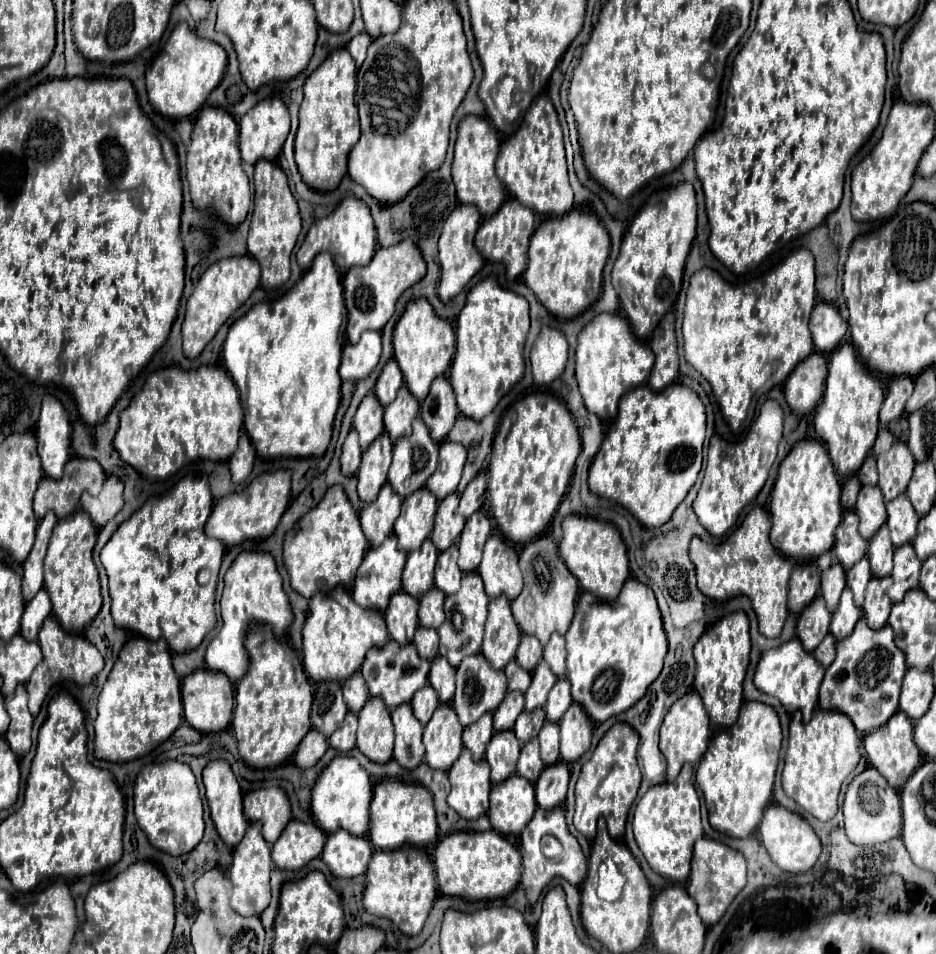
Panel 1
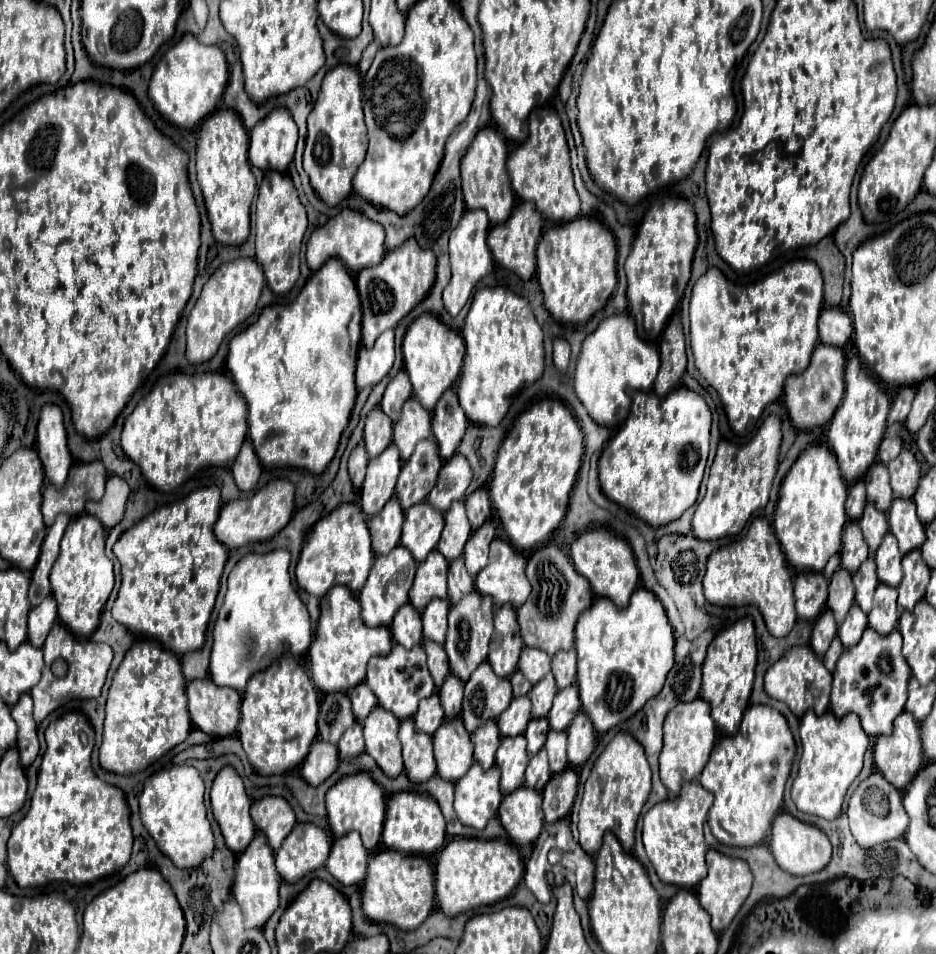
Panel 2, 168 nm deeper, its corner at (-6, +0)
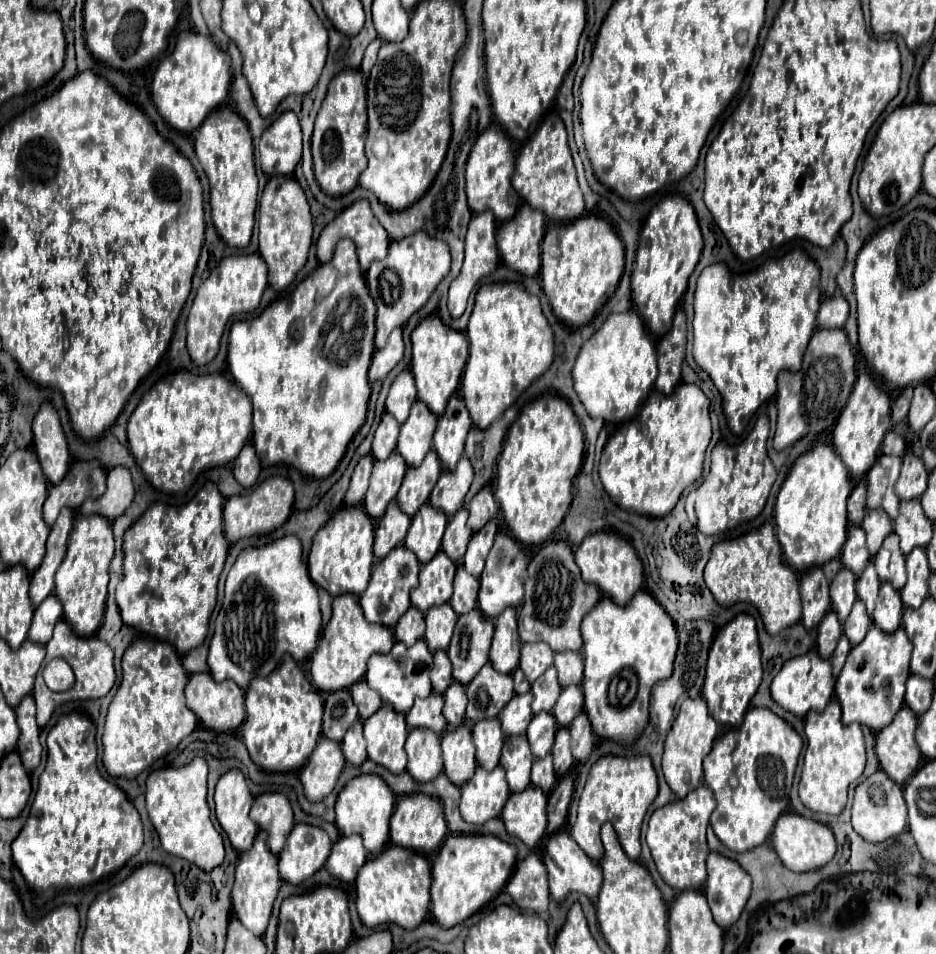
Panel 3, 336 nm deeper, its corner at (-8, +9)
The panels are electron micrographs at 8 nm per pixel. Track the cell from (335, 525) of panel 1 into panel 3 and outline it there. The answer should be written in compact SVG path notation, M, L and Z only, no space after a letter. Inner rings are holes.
M362 505L356 507L342 507L338 509L330 521L314 535L312 549L308 555L308 573L310 579L320 585L322 589L330 589L328 593L332 597L342 595L342 593L352 593L352 595L362 595L364 587L368 587L372 563L374 563L374 553L372 553L372 543L374 543L374 523L366 515Z

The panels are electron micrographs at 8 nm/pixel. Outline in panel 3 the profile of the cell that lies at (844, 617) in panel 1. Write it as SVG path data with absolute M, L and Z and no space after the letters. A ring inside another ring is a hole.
M856 599L850 617L844 621L844 633L850 639L850 643L852 645L860 643L864 639L864 635L866 635L866 631L868 631L870 625L872 625L872 619L870 619L864 603L860 599Z

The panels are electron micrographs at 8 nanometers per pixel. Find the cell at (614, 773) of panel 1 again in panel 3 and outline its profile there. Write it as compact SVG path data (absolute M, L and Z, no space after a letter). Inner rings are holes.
M604 755L600 757L590 773L584 787L584 793L580 797L578 805L578 819L572 827L572 837L580 845L580 849L592 859L600 861L604 855L604 847L600 838L602 823L610 821L618 833L620 845L626 851L630 859L640 857L640 827L642 819L654 801L658 793L658 781L656 771L652 765L652 759L648 755L638 755L634 759L618 757L618 755Z

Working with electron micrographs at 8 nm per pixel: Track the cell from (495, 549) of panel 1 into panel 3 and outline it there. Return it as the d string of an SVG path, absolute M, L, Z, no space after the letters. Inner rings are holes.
M498 533L494 547L486 559L486 567L480 575L480 591L478 591L478 609L488 615L488 617L496 617L500 615L500 611L504 611L504 607L520 607L524 601L524 583L528 579L526 573L526 565L528 559L520 547L520 543L516 539L512 539L506 533Z

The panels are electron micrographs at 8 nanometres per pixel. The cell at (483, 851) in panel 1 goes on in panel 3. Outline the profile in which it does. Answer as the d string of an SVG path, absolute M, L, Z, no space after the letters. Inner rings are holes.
M450 835L432 865L432 915L438 925L454 927L494 899L516 867L518 849L496 835Z

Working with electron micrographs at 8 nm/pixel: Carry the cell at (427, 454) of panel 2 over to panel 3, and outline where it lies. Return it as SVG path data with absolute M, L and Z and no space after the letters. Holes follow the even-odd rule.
M430 451L424 457L422 465L408 467L402 487L396 495L396 501L398 501L400 509L406 511L406 515L412 517L418 511L418 507L428 501L440 473L442 473L442 467L440 467L440 459L438 459L436 451Z

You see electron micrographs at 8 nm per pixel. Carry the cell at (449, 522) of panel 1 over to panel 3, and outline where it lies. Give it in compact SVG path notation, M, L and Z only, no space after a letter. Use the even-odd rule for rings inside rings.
M462 507L460 511L456 511L450 519L448 519L448 527L444 531L444 539L442 539L442 551L454 561L460 563L468 541L472 537L472 529L466 525L468 521L468 511Z

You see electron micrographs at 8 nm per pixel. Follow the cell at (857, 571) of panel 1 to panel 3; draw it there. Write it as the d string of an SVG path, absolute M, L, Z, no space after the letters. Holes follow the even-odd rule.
M870 559L870 563L862 571L862 575L856 579L856 593L866 603L868 613L874 611L874 603L876 603L876 597L878 597L878 589L880 589L880 579L876 575L874 561Z

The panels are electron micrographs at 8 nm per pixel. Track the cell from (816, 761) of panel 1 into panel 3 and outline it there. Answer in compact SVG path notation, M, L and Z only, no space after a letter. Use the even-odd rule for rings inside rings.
M834 699L822 713L810 711L806 715L806 737L808 747L804 753L802 777L798 785L800 801L810 811L820 811L828 815L840 815L846 805L846 793L852 781L856 781L866 765L864 735L858 723L844 725L840 721L840 703Z

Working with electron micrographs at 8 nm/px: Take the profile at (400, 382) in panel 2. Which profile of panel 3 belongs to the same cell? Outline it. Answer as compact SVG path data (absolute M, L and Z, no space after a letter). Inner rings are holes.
M402 371L390 385L386 397L386 411L396 417L398 423L404 423L412 403L416 401L416 385L410 371Z

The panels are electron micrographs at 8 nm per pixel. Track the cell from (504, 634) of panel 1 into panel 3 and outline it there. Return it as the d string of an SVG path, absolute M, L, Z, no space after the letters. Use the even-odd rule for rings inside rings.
M506 607L494 619L494 639L490 647L490 661L494 663L496 671L512 673L518 667L520 647L522 641L518 637L518 623L516 623L516 609Z

